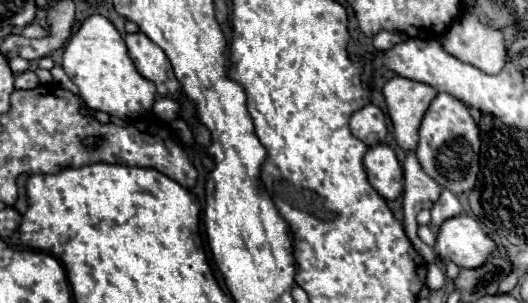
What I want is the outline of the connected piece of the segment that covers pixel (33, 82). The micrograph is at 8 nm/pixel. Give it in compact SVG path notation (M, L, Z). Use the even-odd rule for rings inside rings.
M26 70L26 72L18 74L16 78L18 78L16 88L36 88L36 86L40 84L40 80L38 80L36 72L32 72L32 70Z

